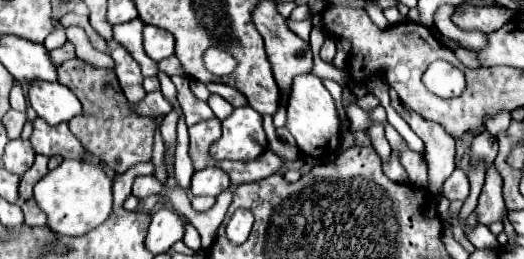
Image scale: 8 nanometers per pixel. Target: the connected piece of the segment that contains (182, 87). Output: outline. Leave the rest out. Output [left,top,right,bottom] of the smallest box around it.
[171,75,213,125]

